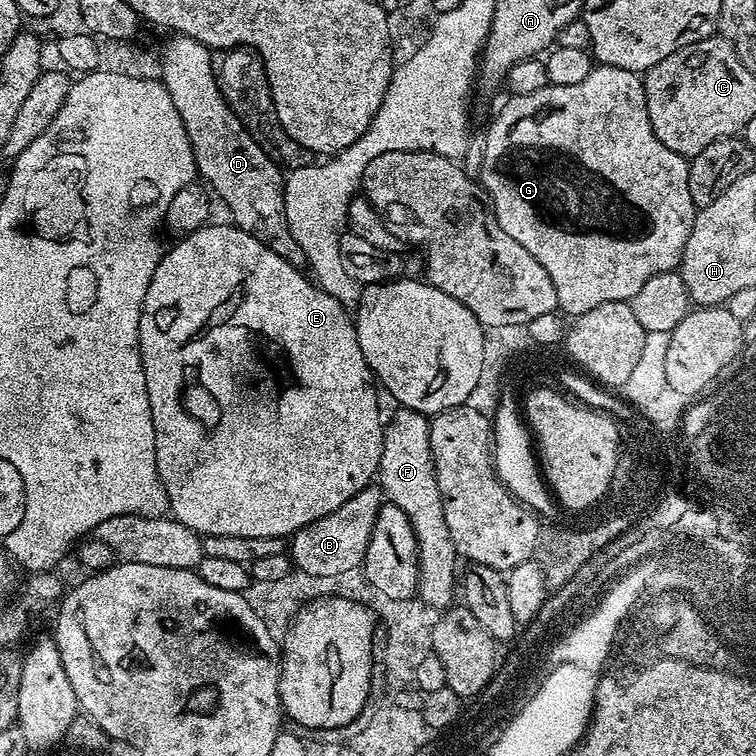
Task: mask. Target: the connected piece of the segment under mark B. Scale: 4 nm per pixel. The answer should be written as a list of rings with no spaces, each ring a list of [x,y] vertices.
[[[369,486],[342,502],[338,510],[330,510],[330,514],[318,518],[307,528],[299,528],[290,540],[291,563],[296,563],[294,565],[299,571],[315,576],[343,574],[345,570],[360,568],[370,546],[370,534],[374,534],[374,522],[378,522],[378,514],[384,503],[384,489]]]

